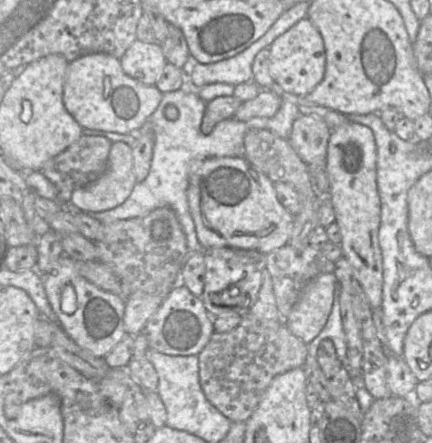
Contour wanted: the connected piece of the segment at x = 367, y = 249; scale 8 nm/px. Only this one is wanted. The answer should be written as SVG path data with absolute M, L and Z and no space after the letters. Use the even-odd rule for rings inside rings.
M348 121L331 131L327 147L326 174L329 180L328 196L335 212L335 223L341 233L342 257L352 266L353 273L373 310L381 308L383 287L383 262L378 241L381 203L376 180L376 161L375 138L371 129L365 125Z

